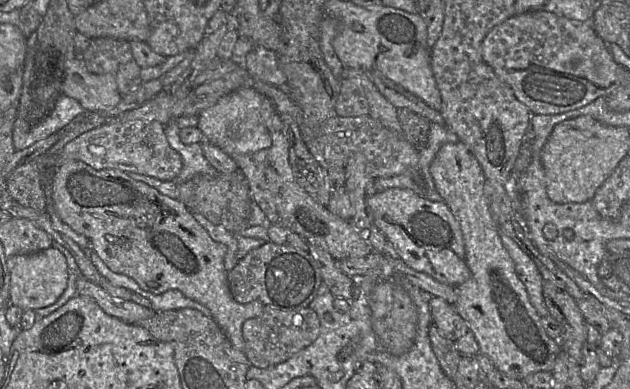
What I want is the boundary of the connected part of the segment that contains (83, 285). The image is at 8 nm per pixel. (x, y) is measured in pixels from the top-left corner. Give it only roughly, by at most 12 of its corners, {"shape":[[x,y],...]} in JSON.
{"shape":[[83,275],[77,294],[91,297],[108,315],[127,324],[156,311],[110,296]]}

